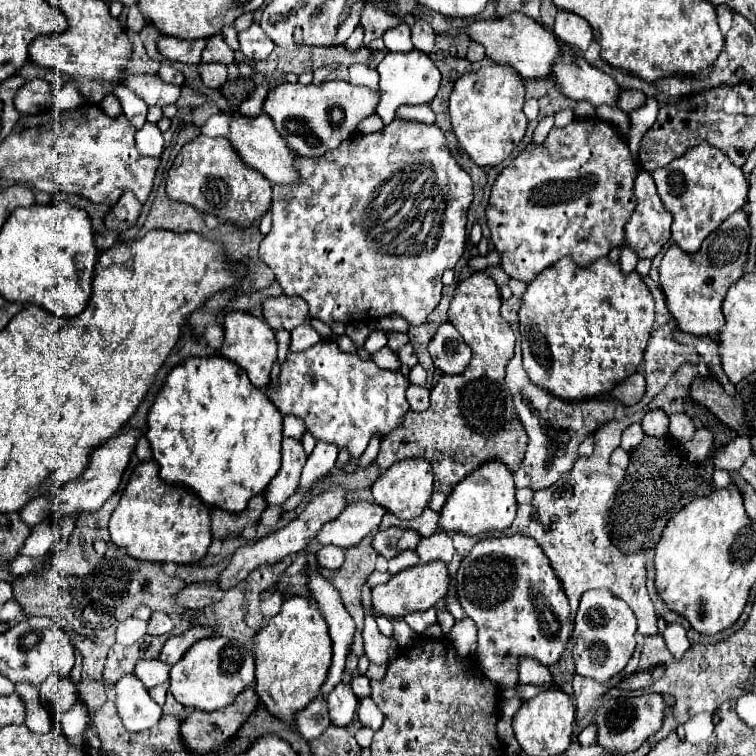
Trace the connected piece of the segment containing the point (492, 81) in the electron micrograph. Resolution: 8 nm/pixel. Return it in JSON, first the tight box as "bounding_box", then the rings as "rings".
{"bounding_box":[449,64,527,166],"rings":[[[489,64],[455,80],[449,100],[451,126],[461,148],[477,166],[497,166],[521,142],[527,130],[523,104],[525,86],[515,68]]]}

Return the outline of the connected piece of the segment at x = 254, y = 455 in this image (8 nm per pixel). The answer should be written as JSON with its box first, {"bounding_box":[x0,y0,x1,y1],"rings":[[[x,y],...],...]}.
{"bounding_box":[145,356,281,512],"rings":[[[211,356],[187,358],[167,374],[163,388],[149,408],[145,438],[151,444],[153,460],[159,464],[165,482],[191,488],[207,506],[241,512],[249,498],[261,494],[281,468],[281,428],[279,410],[273,408],[263,390],[249,382],[245,370],[223,356]]]}

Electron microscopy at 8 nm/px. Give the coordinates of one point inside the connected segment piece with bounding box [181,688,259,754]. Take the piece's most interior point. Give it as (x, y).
(202, 730)

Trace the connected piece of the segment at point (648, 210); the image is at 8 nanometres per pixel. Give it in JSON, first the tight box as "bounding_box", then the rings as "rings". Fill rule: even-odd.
{"bounding_box":[621,170,671,260],"rings":[[[643,170],[643,172],[635,178],[633,194],[635,194],[637,206],[635,206],[635,210],[633,210],[631,220],[625,224],[625,244],[623,244],[621,248],[631,248],[639,258],[649,258],[649,260],[653,260],[653,258],[659,254],[659,250],[663,248],[663,244],[671,238],[671,232],[669,232],[671,214],[663,208],[663,204],[661,204],[659,196],[657,196],[657,190],[655,190],[655,184],[653,184],[649,172]]]}

